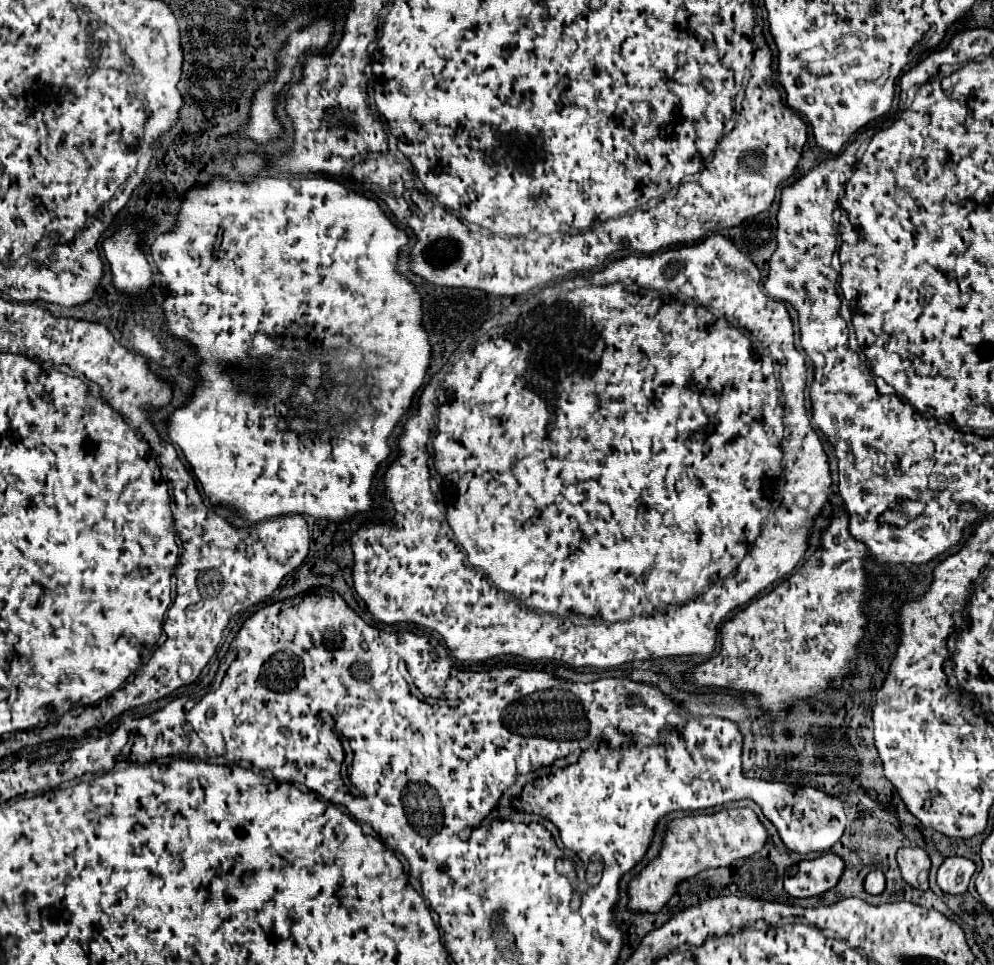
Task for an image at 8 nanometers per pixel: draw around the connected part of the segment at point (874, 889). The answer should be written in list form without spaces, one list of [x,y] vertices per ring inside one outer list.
[[[872,870],[866,880],[864,880],[864,888],[868,894],[882,894],[884,892],[884,874],[882,870]]]

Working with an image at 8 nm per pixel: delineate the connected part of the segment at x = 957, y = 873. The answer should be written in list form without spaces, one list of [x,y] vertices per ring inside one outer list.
[[[958,856],[946,858],[938,868],[938,886],[946,894],[964,894],[968,890],[974,870],[976,866],[968,858],[958,858]]]

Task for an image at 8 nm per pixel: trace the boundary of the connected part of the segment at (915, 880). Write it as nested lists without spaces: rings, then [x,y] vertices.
[[[900,848],[898,866],[902,870],[902,878],[910,886],[914,886],[918,890],[928,890],[930,858],[922,848]]]

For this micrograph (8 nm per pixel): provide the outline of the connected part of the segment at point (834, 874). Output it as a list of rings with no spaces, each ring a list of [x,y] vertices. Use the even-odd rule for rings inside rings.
[[[824,854],[814,860],[798,862],[798,872],[784,876],[784,888],[794,898],[818,896],[834,888],[844,872],[844,860],[836,854]]]

